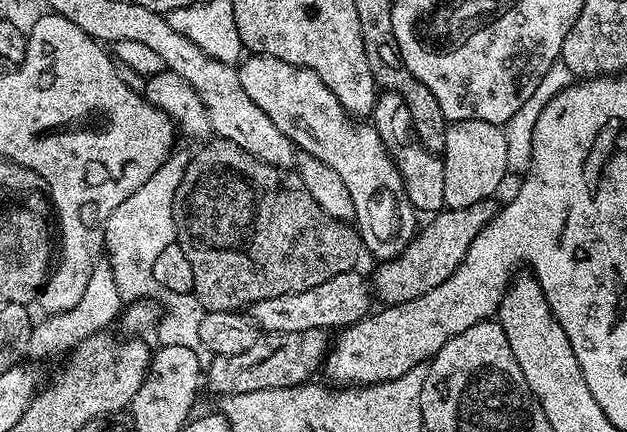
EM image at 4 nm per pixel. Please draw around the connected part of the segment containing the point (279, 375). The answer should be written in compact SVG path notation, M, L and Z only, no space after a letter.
M306 329L305 332L263 333L251 347L237 355L213 355L211 364L206 367L206 386L220 394L227 396L238 392L264 391L270 388L294 387L307 383L316 370L321 369L330 349L330 338L327 331L320 329Z

